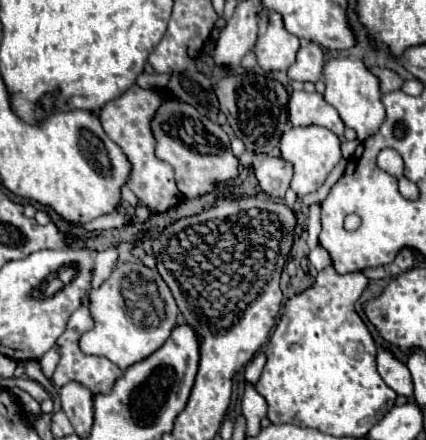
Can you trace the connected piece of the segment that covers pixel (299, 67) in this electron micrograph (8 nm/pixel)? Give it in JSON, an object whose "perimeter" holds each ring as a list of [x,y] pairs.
{"perimeter":[[[305,43],[301,45],[299,53],[297,53],[297,61],[287,69],[289,79],[295,81],[319,81],[321,77],[321,69],[323,69],[323,51],[319,45],[315,43]]]}

